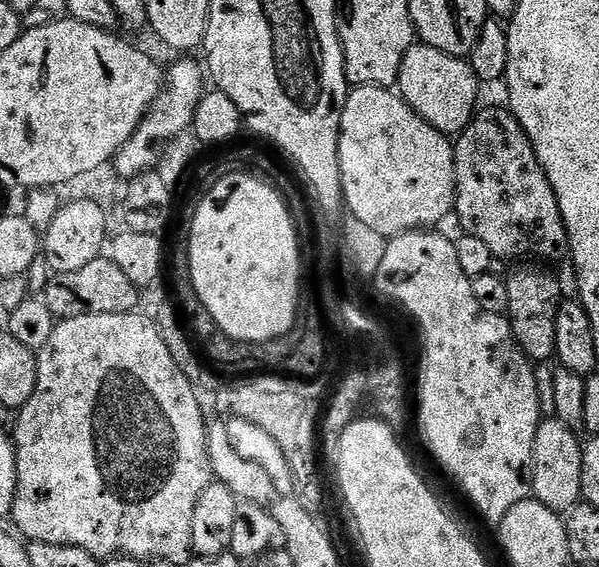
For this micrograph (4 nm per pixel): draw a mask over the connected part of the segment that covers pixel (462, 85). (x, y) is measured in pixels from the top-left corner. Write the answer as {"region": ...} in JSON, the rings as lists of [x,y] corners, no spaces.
{"region":[[[425,43],[411,45],[398,72],[397,88],[426,121],[447,135],[461,134],[475,116],[480,78],[471,62],[457,53],[445,53]]]}

